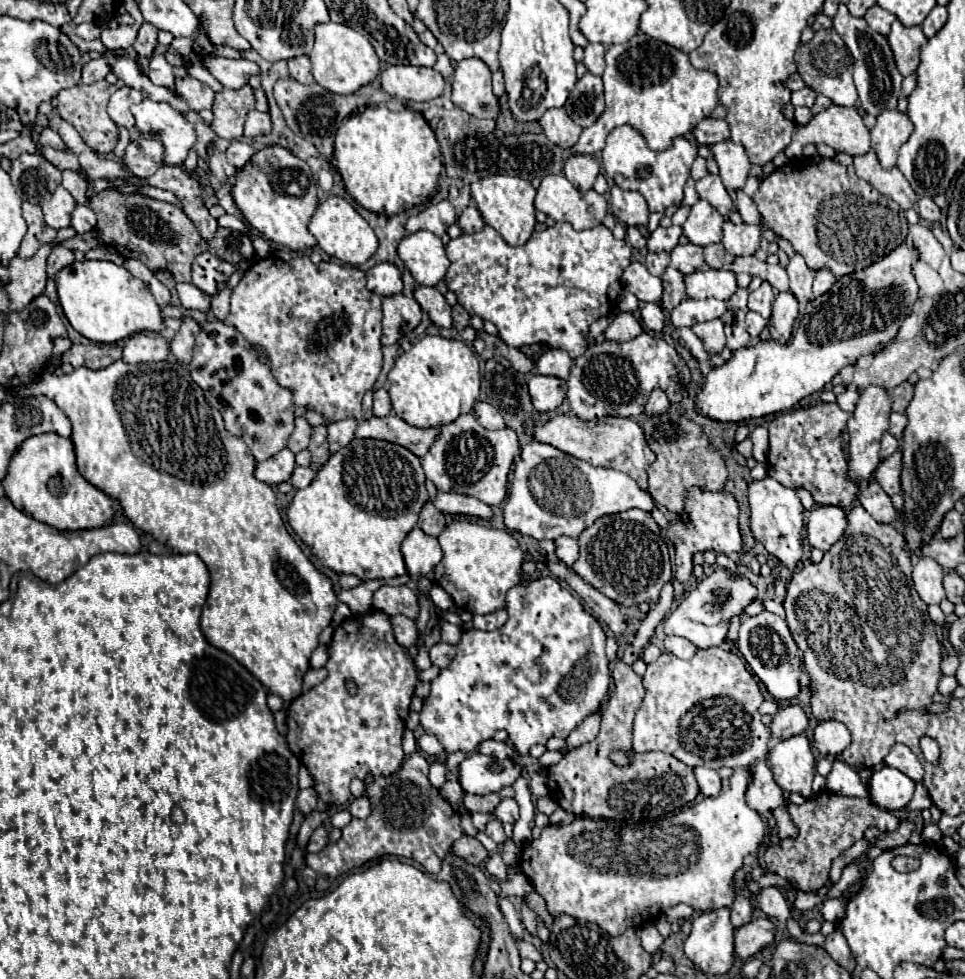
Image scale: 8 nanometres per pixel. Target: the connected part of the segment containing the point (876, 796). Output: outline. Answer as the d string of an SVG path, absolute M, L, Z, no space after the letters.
M892 766L874 772L870 782L870 798L886 810L902 810L914 794L914 782Z

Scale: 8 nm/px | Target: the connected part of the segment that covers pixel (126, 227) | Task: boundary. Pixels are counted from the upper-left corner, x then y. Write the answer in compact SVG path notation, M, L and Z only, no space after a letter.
M72 170L62 172L62 186L73 196L76 203L89 206L98 218L98 230L104 244L114 246L122 258L138 258L150 270L166 270L176 282L192 282L190 266L194 258L208 250L208 242L202 240L192 220L182 208L148 198L144 194L120 194L114 190L98 192L96 198L86 200L87 183Z

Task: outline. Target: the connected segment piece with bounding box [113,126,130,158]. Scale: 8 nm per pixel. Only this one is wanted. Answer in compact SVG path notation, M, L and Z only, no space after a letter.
M118 126L118 129L119 129L119 139L118 139L116 148L113 150L113 153L116 156L122 158L125 152L126 146L129 144L130 134L129 134L129 131L122 126Z

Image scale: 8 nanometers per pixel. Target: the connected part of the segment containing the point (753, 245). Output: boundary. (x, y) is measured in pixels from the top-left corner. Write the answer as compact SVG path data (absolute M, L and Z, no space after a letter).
M724 222L724 248L734 256L752 256L760 248L760 240L766 238L768 242L776 240L776 234L766 228L764 224L732 224Z

